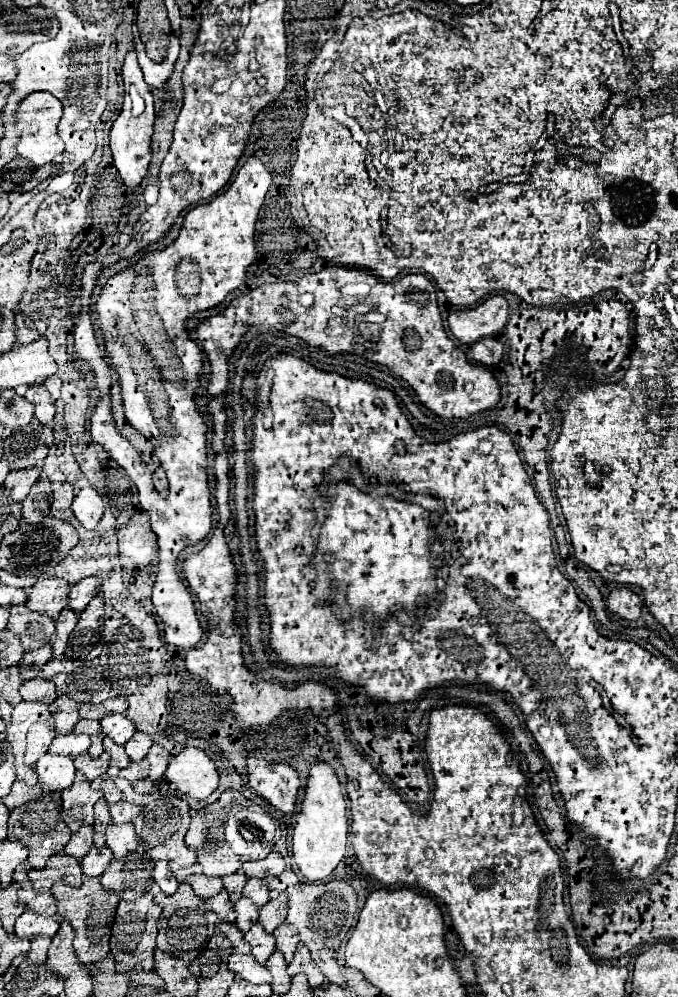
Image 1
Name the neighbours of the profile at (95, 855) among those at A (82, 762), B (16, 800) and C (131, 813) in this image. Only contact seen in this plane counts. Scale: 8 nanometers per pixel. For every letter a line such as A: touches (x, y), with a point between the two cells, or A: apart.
A: apart
B: apart
C: apart

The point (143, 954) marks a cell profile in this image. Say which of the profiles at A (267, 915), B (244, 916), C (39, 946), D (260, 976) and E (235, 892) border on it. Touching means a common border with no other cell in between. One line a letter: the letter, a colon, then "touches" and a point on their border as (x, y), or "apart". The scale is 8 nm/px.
A: apart
B: apart
C: apart
D: apart
E: apart

